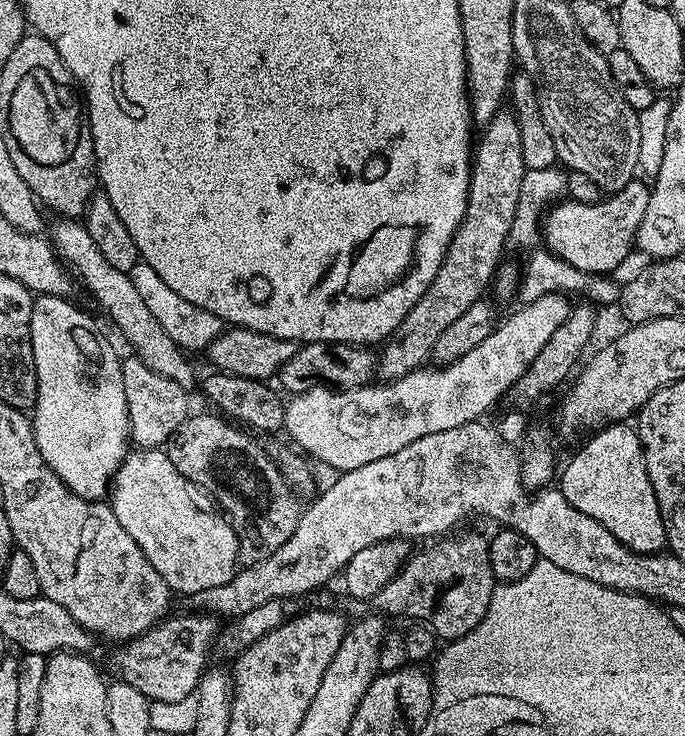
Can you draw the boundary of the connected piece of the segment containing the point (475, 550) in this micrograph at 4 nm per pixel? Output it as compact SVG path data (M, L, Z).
M476 532L451 536L429 543L432 545L421 552L413 551L396 576L390 578L374 598L374 604L381 608L377 609L389 617L404 616L407 612L421 616L424 619L421 621L444 642L470 634L470 630L482 622L498 583L490 570L488 540Z

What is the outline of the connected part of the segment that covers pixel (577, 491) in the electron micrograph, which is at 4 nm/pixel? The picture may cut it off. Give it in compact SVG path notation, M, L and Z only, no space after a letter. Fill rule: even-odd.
M624 422L607 425L592 436L572 456L568 465L563 465L558 476L560 493L574 506L594 522L606 526L618 542L622 542L635 552L654 552L657 554L665 551L668 539L666 526L662 522L662 510L658 510L658 498L654 498L654 486L650 486L650 474L646 474L646 458L640 445L640 433L635 427Z

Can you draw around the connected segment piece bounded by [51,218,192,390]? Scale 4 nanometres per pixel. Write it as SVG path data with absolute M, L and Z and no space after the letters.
M60 218L57 221L52 228L51 239L59 255L71 265L82 284L84 279L85 286L92 291L92 296L100 303L101 310L112 319L113 326L124 335L125 342L136 351L133 352L135 359L150 366L154 374L162 374L162 378L178 382L185 390L191 389L192 368L188 365L189 357L176 345L174 338L170 338L170 334L162 330L162 322L158 322L158 318L150 314L150 306L142 302L142 294L138 294L131 275L122 270L114 270L114 266L106 262L102 250L98 250L94 238L90 238L88 229L79 219Z

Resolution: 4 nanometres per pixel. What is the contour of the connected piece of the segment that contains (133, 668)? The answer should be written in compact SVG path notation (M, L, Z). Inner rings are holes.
M192 614L165 618L141 636L121 643L112 656L115 679L142 690L149 702L180 704L191 697L209 667L208 652L213 651L218 635L218 620L212 614ZM217 623L217 624L216 624ZM157 700L157 701L156 701Z

